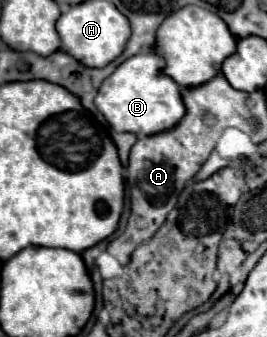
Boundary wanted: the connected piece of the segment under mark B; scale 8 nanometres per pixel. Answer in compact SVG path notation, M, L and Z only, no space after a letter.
M140 52L124 60L102 82L94 102L116 132L134 132L150 136L174 128L184 118L186 106L180 96L180 86L170 76L166 76L164 66L164 58L156 52Z

